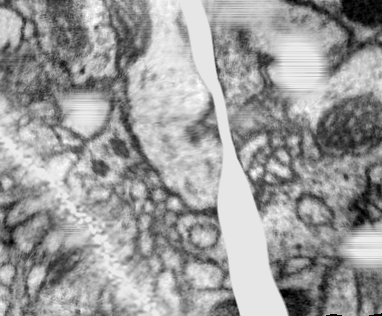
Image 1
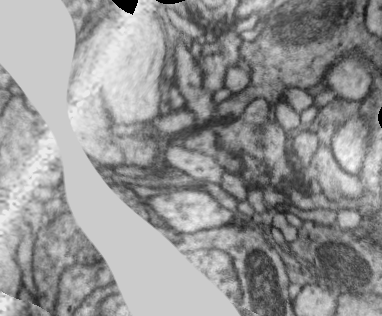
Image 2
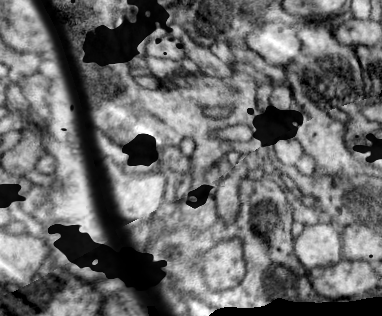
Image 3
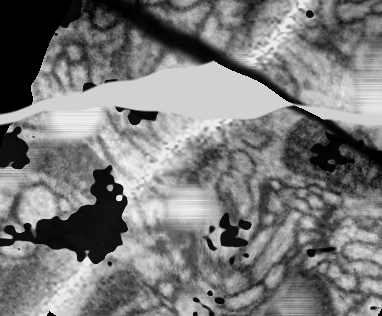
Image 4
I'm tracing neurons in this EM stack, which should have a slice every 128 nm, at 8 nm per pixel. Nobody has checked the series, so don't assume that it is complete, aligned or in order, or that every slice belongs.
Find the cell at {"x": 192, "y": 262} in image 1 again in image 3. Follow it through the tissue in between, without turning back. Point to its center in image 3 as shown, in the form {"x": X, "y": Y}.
{"x": 170, "y": 48}

